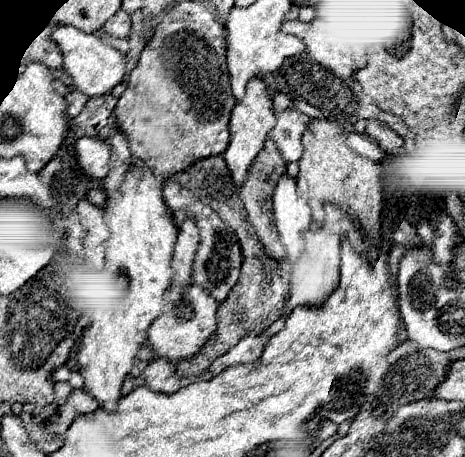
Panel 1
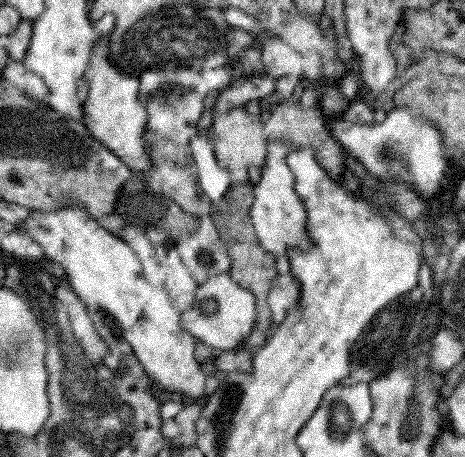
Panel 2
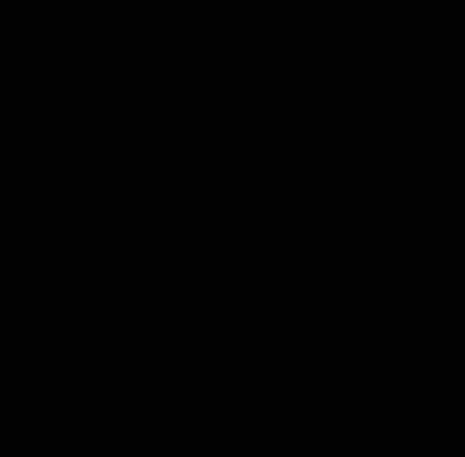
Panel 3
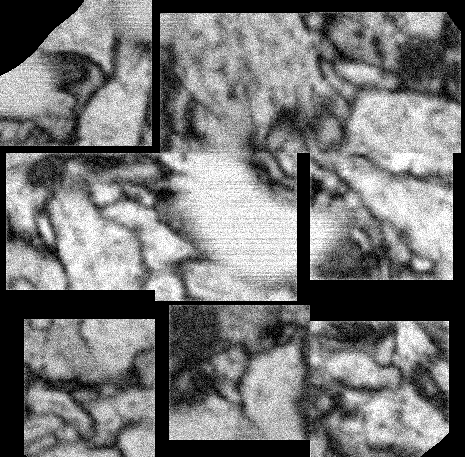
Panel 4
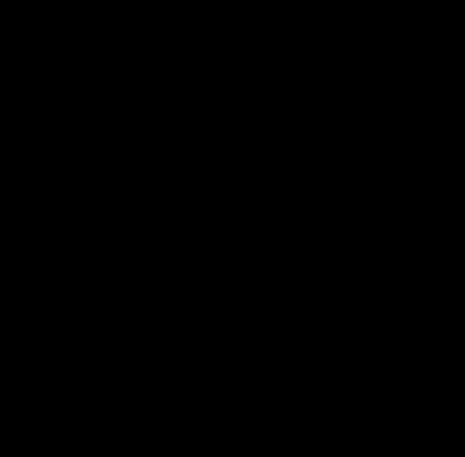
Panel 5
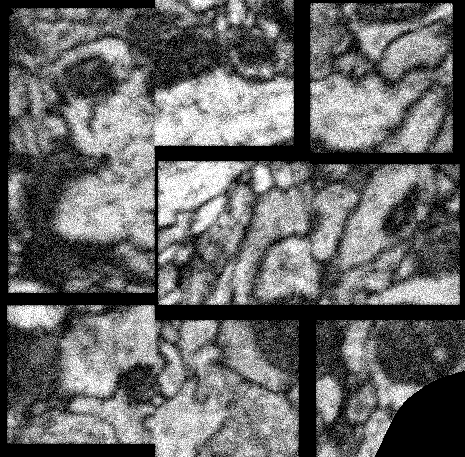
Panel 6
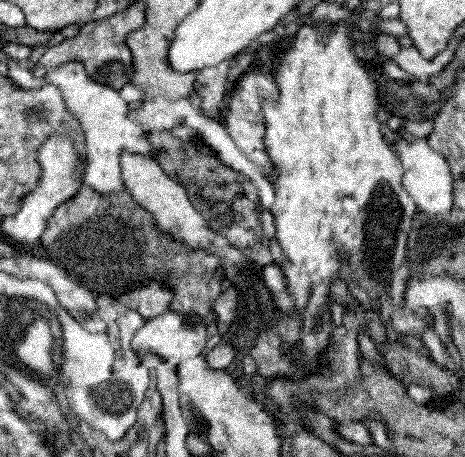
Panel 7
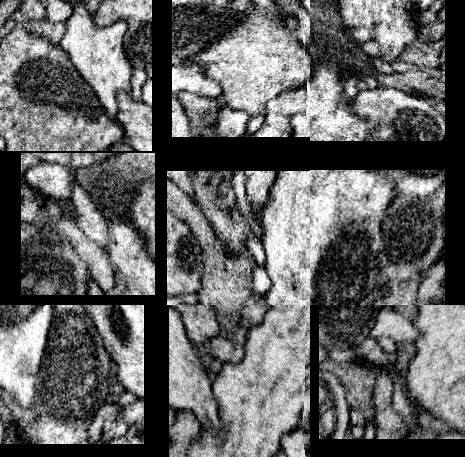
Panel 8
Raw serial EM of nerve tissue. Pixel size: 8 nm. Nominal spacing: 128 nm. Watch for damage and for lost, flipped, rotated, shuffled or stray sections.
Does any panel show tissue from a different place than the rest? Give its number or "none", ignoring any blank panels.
none

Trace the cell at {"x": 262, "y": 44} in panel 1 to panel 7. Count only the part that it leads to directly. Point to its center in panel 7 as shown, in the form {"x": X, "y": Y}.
{"x": 103, "y": 115}

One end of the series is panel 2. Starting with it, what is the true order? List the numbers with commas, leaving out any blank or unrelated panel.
2, 1, 8, 6, 7, 4

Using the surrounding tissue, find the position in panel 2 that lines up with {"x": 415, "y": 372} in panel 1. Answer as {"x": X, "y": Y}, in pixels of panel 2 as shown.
{"x": 444, "y": 223}

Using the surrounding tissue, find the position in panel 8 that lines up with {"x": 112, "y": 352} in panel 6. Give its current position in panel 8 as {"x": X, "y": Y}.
{"x": 226, "y": 24}

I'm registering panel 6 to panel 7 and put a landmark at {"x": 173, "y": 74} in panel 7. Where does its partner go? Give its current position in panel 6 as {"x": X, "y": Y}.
{"x": 134, "y": 341}

